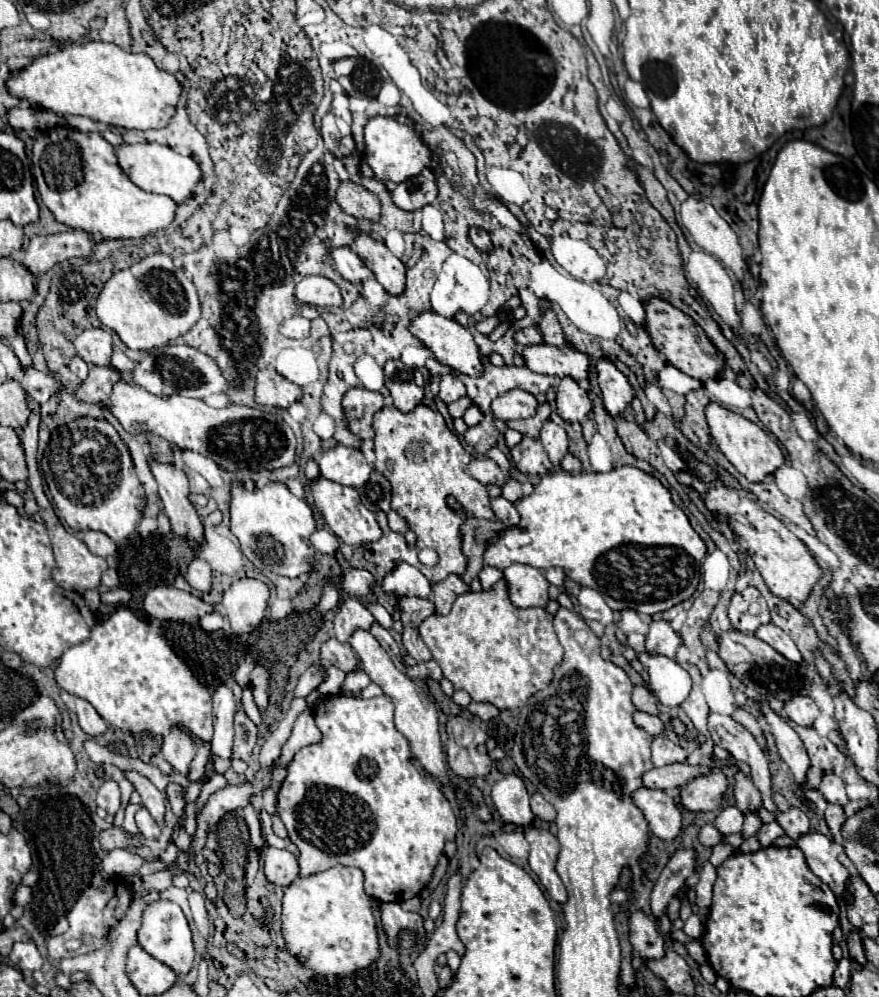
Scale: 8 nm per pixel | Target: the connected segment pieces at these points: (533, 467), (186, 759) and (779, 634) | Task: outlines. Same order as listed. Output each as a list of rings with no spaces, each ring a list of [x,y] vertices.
[[[524,436],[518,446],[512,448],[512,460],[520,472],[528,474],[548,474],[554,466],[550,458],[546,458],[540,440]]]
[[[174,728],[168,736],[164,736],[162,756],[174,768],[174,772],[186,776],[190,772],[190,762],[196,756],[196,746],[186,732]]]
[[[772,622],[760,626],[760,628],[754,632],[754,636],[760,638],[760,640],[764,640],[766,644],[770,644],[774,650],[778,650],[782,656],[790,658],[792,662],[802,664],[802,654],[798,652],[798,648],[796,648],[796,644],[792,642],[792,638],[790,638],[782,628],[774,626]]]

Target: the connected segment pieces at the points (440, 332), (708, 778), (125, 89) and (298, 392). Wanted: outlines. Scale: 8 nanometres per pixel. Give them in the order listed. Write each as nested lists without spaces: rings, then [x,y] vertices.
[[[422,312],[410,326],[412,334],[434,354],[434,358],[446,366],[450,366],[452,370],[460,372],[460,374],[468,374],[468,376],[482,376],[484,374],[484,362],[480,358],[480,350],[470,334],[468,328],[460,326],[456,320],[444,318],[436,312]]]
[[[716,768],[710,774],[698,776],[690,784],[686,784],[686,788],[682,788],[680,792],[680,798],[688,810],[708,812],[722,806],[728,786],[730,786],[730,780],[720,768]]]
[[[88,42],[88,44],[74,44],[62,48],[56,54],[46,54],[36,58],[30,66],[22,68],[16,76],[8,80],[8,90],[10,94],[28,100],[38,108],[62,116],[78,114],[78,116],[88,116],[96,122],[104,122],[106,126],[150,130],[150,128],[164,128],[176,116],[176,104],[182,94],[182,84],[174,74],[160,70],[148,54],[126,52],[112,42]]]
[[[260,370],[256,378],[256,402],[272,408],[288,408],[302,398],[302,388],[274,370]]]

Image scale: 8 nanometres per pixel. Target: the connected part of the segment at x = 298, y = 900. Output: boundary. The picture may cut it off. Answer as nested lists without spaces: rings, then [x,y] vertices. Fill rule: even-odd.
[[[332,866],[324,872],[298,876],[286,888],[282,898],[282,936],[286,940],[286,950],[320,976],[346,976],[356,970],[364,970],[380,958],[380,938],[374,916],[378,906],[380,902],[364,890],[364,874],[360,868]]]

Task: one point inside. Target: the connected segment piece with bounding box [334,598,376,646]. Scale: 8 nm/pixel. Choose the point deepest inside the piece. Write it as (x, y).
(352, 615)

